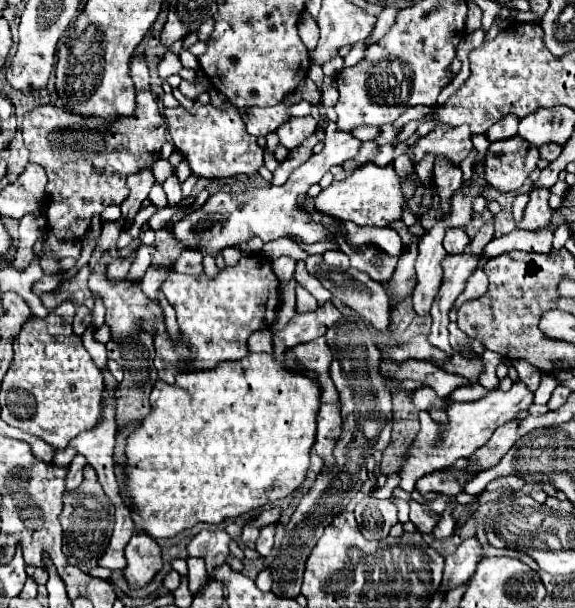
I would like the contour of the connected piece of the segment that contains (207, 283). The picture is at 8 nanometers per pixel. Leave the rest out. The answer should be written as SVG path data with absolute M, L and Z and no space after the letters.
M241 254L237 266L225 266L215 278L207 278L205 272L199 276L171 274L161 290L175 308L179 328L193 354L193 362L185 366L185 372L211 370L223 360L245 358L247 338L275 322L279 302L279 280L263 254Z

